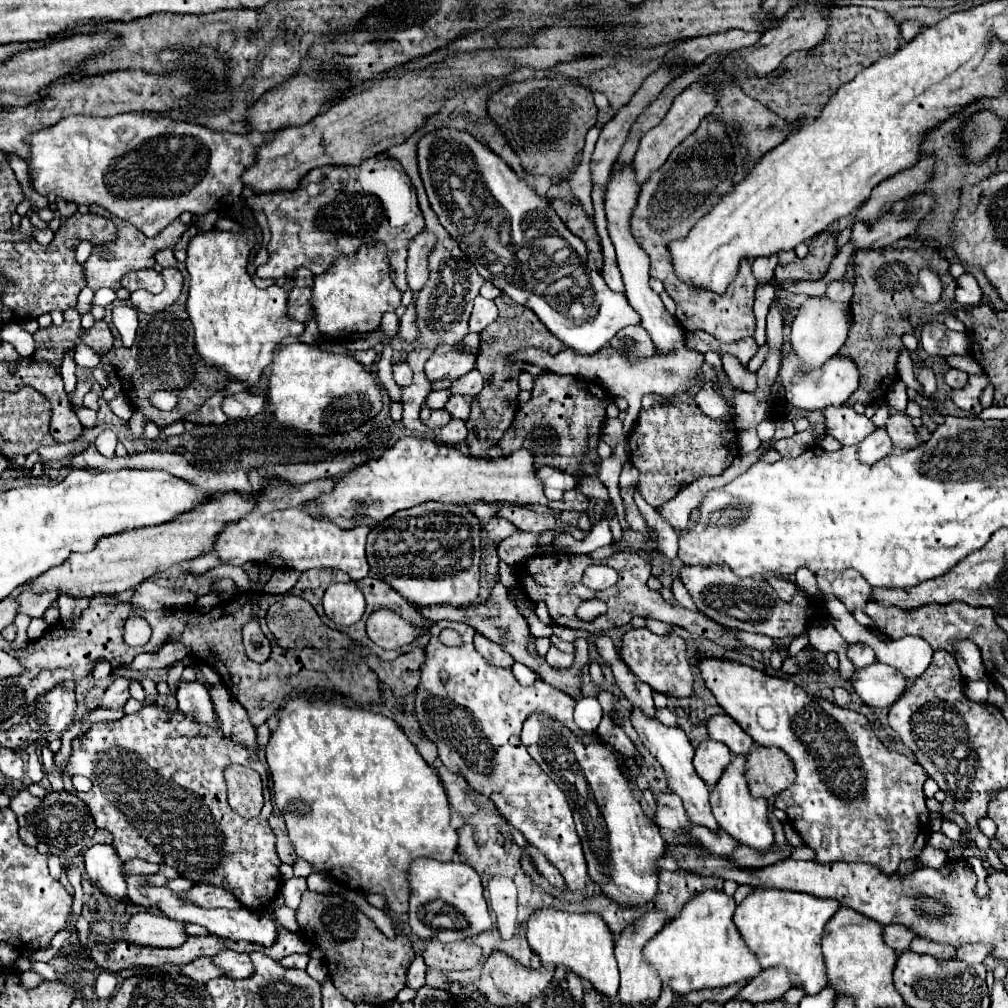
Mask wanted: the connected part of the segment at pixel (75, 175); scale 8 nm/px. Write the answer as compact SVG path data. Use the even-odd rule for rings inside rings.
M124 113L124 115L114 115L114 117L88 117L88 115L70 115L66 119L62 119L60 123L34 131L30 135L30 179L32 179L32 187L40 193L40 195L56 195L62 197L66 201L72 201L76 205L100 205L104 209L108 209L112 215L130 221L134 227L138 227L144 235L154 237L158 235L168 223L172 223L174 219L178 219L180 213L190 211L192 215L200 215L200 213L208 213L208 211L222 211L228 209L234 201L242 199L242 181L240 175L246 167L250 167L254 163L254 155L256 153L256 145L252 145L248 141L248 137L244 135L234 135L234 133L216 133L210 131L202 125L194 125L194 123L186 123L186 121L174 121L168 117L156 117L156 115L142 115L142 113Z

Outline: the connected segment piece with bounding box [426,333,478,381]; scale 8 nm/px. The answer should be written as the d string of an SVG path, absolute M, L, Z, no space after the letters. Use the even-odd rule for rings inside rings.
M468 333L464 341L448 349L446 353L432 353L432 357L426 361L426 375L430 381L436 379L458 379L470 371L470 359L474 361L476 355L472 355L472 349L478 347L478 335Z

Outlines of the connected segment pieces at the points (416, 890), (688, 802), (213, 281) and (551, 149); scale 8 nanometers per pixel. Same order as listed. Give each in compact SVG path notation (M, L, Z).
M420 857L412 863L408 881L412 889L408 925L420 939L436 937L442 943L452 943L494 929L490 913L486 911L482 879L470 865Z
M638 709L632 711L632 725L640 737L640 741L644 743L644 747L660 761L664 773L666 773L666 779L668 779L668 791L676 793L684 807L686 807L686 813L690 817L690 821L694 825L704 825L708 827L710 831L718 831L720 827L716 825L716 819L712 817L712 811L710 811L710 803L708 803L708 797L710 797L710 787L698 777L698 773L694 771L692 767L692 757L694 757L694 747L690 745L690 741L686 739L686 733L680 729L680 727L666 727L662 725L658 719L648 719L644 717Z
M206 231L206 233L198 233L190 241L188 259L186 259L186 269L190 275L186 309L194 325L196 351L206 365L228 373L234 381L244 383L250 391L258 385L262 371L272 363L272 353L276 345L280 345L286 337L292 337L292 335L300 337L304 333L304 323L298 323L286 317L286 299L294 283L286 287L272 285L268 289L258 289L252 277L246 273L246 263L248 263L252 245L254 245L252 231L246 231L246 235L226 233L226 231Z
M552 75L552 77L542 77L542 79L528 79L528 81L518 81L518 83L508 83L500 87L488 101L488 113L492 119L502 127L510 147L516 151L516 155L522 161L522 167L532 173L532 175L564 175L570 165L576 161L578 153L584 147L584 137L588 129L596 123L598 109L592 101L592 91L578 85L570 83L568 77Z

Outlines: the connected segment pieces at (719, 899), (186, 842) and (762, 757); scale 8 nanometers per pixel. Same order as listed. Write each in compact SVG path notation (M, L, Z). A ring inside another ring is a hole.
M706 891L688 903L678 919L672 919L644 947L646 961L658 971L664 987L674 995L684 997L690 991L728 987L740 981L754 979L762 967L742 941L732 915L736 903L720 891Z
M144 705L138 713L126 715L112 723L94 725L84 737L72 741L72 757L66 765L64 787L68 793L80 797L100 829L108 829L114 835L112 847L116 849L122 861L140 857L150 863L162 863L174 867L182 877L194 885L208 883L222 889L228 889L242 907L250 911L264 913L272 907L276 899L282 877L278 873L280 859L274 847L274 835L268 827L268 817L272 815L272 801L268 789L268 771L260 763L258 755L244 749L242 745L224 739L220 729L208 731L206 727L196 725L190 717L184 717L180 711L168 713L156 705ZM230 763L248 765L256 769L264 783L264 809L262 817L244 819L232 811L226 797L224 767ZM74 775L84 775L92 781L88 793L80 793L72 785Z
M754 747L746 755L744 769L752 797L772 799L794 783L794 767L784 751L776 747Z

